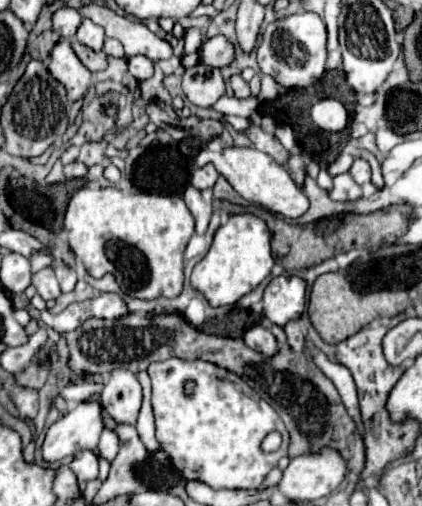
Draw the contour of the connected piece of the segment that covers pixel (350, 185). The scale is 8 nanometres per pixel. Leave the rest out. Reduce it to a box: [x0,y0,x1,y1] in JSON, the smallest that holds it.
[330,173,362,201]

